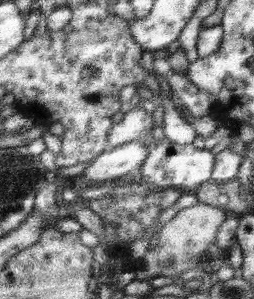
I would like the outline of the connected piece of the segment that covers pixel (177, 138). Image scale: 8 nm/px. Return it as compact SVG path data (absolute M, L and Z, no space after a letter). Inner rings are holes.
M162 89L158 94L155 94L155 98L158 98L163 103L164 132L170 139L170 142L180 145L192 143L197 135L196 131L190 123L180 117L180 113L174 108L174 102L165 95L165 92Z

